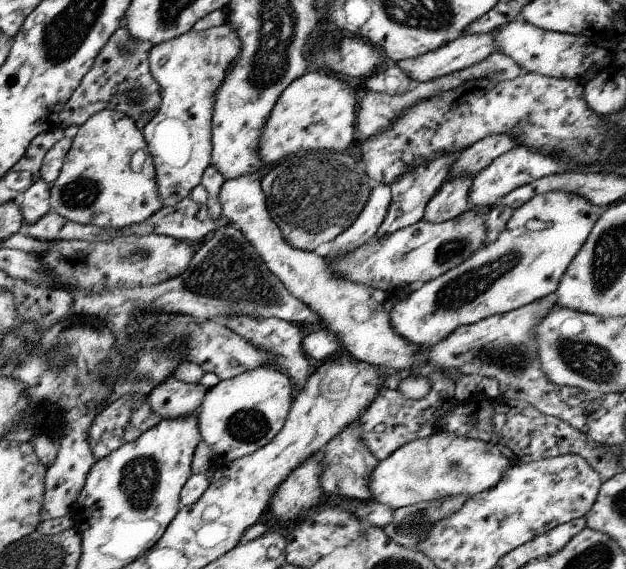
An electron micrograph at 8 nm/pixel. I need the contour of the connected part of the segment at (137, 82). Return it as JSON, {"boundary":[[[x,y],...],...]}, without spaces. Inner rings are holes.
{"boundary":[[[119,26],[104,43],[101,51],[95,56],[89,71],[80,79],[79,85],[58,113],[58,126],[64,130],[70,125],[79,127],[89,116],[98,111],[115,110],[130,117],[134,122],[148,111],[156,113],[161,96],[159,84],[152,78],[147,63],[147,52],[153,46],[149,42],[138,42]],[[120,49],[125,51],[121,55]],[[133,88],[140,89],[140,99],[132,102],[126,93]]]}

